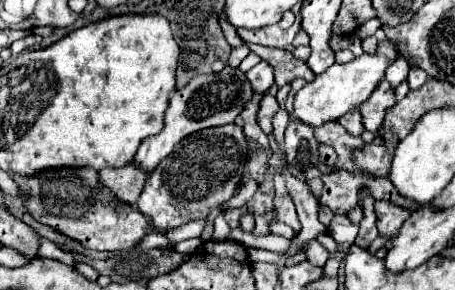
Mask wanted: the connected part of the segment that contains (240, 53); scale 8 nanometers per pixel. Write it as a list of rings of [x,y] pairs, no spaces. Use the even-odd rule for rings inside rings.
[[[241,45],[241,47],[233,47],[227,63],[229,63],[231,67],[239,67],[239,63],[241,63],[241,61],[243,61],[247,55],[249,55],[249,49],[247,49],[245,45]]]

